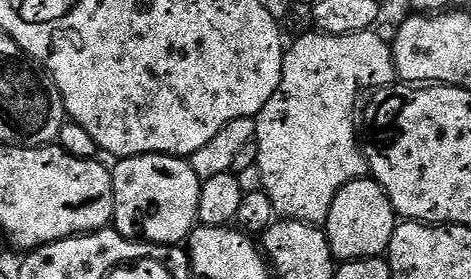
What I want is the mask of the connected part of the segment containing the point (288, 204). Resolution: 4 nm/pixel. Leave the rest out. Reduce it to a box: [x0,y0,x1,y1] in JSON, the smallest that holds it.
[257,30,398,224]

